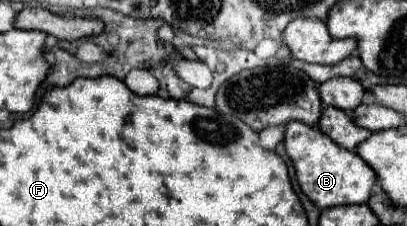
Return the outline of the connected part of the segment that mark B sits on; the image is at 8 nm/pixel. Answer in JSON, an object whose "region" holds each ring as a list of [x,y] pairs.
{"region":[[[290,121],[286,125],[284,145],[286,153],[294,163],[302,191],[320,209],[348,203],[366,203],[370,199],[372,187],[376,183],[376,171],[368,163],[364,163],[358,153],[352,153],[332,143],[332,139],[328,139],[322,131],[318,131],[318,127],[308,127],[306,123],[300,121]]]}

